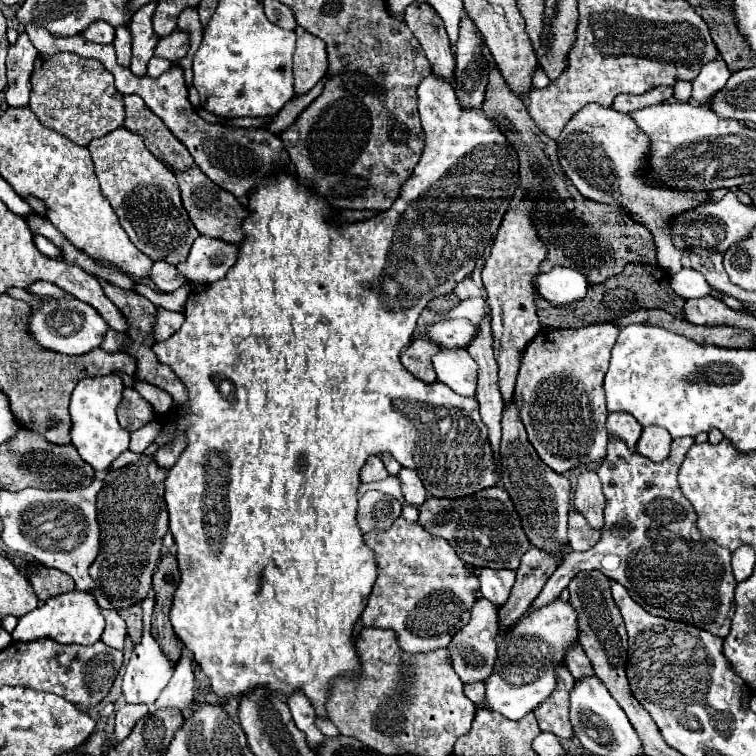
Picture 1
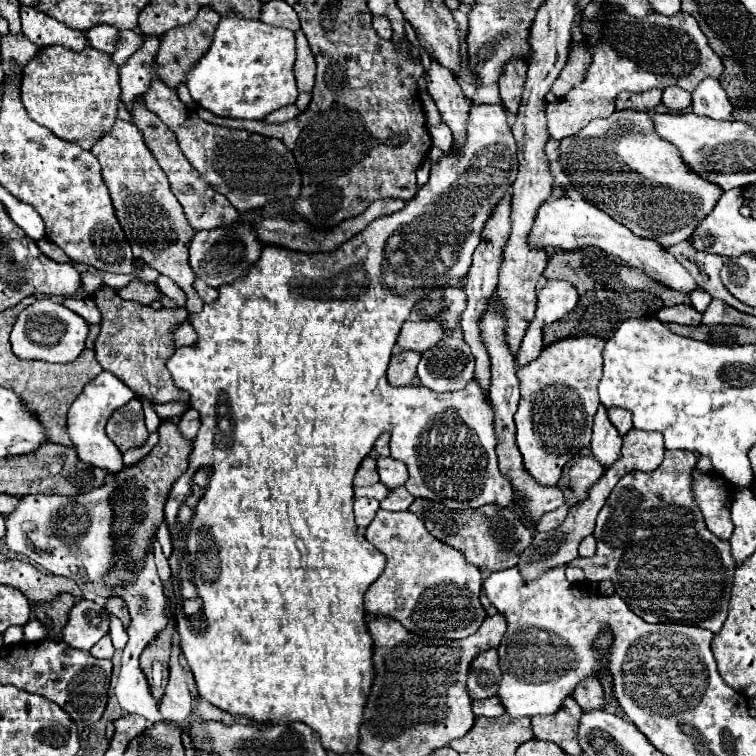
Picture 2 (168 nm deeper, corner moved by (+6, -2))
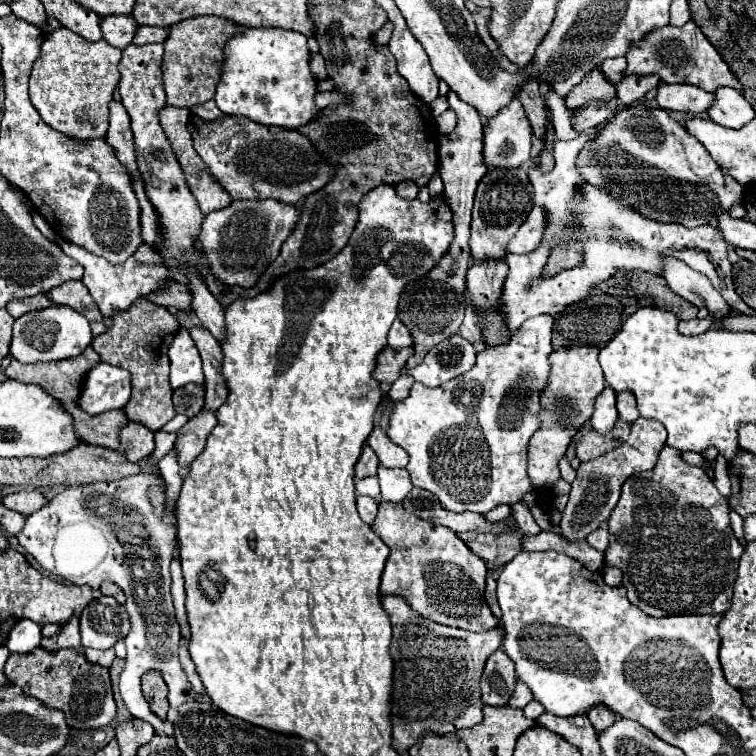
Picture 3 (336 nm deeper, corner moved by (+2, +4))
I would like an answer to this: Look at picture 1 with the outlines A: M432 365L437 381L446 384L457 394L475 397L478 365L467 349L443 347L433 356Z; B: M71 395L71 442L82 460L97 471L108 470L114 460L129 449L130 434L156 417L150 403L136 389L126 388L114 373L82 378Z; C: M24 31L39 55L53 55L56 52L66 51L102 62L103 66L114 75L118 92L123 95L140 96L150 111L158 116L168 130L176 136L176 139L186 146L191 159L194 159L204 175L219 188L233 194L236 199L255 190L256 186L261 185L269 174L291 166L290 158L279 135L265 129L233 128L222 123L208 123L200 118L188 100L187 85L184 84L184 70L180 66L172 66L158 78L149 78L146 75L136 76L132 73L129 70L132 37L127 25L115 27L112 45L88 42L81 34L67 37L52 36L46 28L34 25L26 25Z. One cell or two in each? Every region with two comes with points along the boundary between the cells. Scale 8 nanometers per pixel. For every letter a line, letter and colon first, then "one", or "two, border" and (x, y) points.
A: one
B: two, border (124, 386), (116, 407), (116, 419), (125, 429), (131, 432)
C: two, border (112, 45), (116, 60), (122, 66), (128, 67)

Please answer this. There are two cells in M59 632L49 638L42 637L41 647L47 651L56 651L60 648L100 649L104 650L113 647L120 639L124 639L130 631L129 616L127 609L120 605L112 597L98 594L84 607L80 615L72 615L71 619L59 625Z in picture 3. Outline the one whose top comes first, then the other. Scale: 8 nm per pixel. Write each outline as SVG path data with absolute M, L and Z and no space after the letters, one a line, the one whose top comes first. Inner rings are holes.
M98 594L79 615L79 631L83 649L111 648L129 634L127 609L112 597Z
M72 615L71 619L59 625L59 632L49 638L42 637L41 647L47 651L56 651L60 648L75 648L83 651L81 634L79 631L79 615Z

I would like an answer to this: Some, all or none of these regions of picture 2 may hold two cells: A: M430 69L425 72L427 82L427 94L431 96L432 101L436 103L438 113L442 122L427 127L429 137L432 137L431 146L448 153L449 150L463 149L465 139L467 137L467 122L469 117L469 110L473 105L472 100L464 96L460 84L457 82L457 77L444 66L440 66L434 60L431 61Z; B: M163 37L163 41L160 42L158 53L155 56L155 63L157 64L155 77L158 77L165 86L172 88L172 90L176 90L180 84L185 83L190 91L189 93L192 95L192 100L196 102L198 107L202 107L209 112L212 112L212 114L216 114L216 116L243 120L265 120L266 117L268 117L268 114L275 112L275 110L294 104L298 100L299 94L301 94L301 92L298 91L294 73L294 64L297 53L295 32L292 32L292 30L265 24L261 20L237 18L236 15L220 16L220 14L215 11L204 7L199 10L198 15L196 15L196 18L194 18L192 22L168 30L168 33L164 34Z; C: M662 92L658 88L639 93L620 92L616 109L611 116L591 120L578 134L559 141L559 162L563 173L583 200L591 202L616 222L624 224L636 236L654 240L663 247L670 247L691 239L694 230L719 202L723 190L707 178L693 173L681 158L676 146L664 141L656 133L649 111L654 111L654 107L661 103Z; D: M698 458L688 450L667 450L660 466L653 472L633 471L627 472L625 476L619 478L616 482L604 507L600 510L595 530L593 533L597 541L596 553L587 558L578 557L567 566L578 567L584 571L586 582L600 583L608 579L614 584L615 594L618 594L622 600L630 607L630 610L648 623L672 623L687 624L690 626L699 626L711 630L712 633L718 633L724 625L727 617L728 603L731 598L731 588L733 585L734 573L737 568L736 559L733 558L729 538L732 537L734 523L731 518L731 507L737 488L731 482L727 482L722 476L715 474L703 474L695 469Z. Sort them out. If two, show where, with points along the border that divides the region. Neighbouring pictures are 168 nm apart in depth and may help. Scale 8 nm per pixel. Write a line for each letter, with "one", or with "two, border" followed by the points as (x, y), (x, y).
A: two, border (442, 122), (447, 125), (449, 131), (450, 149)
B: two, border (221, 16), (212, 34), (212, 40), (207, 51), (186, 73), (185, 82)
C: two, border (615, 111), (628, 108), (646, 109), (648, 111)
D: two, border (695, 469), (691, 473), (693, 499), (707, 527), (716, 536), (728, 540)

